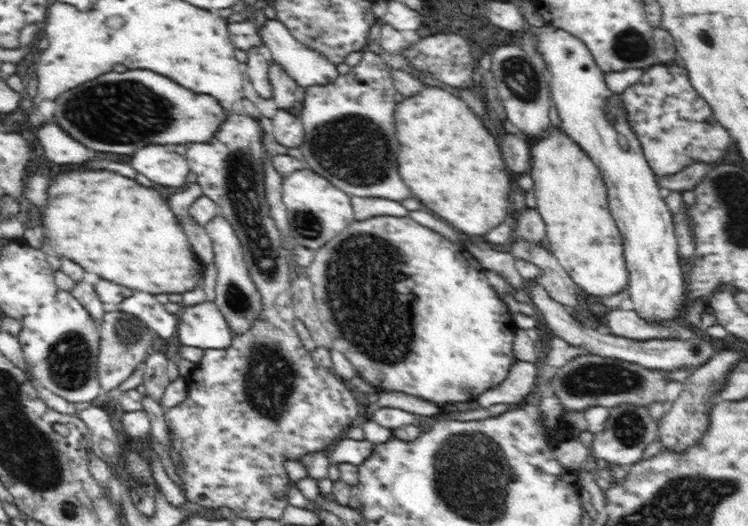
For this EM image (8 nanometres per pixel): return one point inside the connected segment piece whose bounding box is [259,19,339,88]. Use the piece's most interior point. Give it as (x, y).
(306, 66)

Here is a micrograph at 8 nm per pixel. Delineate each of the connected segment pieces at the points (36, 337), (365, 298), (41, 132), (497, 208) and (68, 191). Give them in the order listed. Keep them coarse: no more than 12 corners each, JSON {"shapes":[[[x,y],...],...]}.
{"shapes":[[[71,294],[22,320],[32,375],[79,406],[103,395],[99,323]],[[352,221],[306,276],[334,348],[436,404],[504,382],[517,326],[478,260]],[[52,122],[38,128],[46,158],[70,168],[86,164],[94,152]],[[440,87],[394,111],[412,194],[470,236],[508,214],[496,138]],[[70,170],[36,217],[43,244],[154,295],[202,285],[166,200]]]}

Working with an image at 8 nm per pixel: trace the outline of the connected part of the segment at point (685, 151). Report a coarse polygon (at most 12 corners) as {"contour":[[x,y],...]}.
{"contour":[[653,65],[619,95],[656,176],[728,154],[685,68]]}

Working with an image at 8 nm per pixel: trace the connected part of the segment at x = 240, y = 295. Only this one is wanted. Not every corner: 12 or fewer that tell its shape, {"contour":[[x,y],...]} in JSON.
{"contour":[[202,194],[192,221],[205,227],[218,268],[216,307],[232,334],[260,318],[263,303],[240,238]]}

